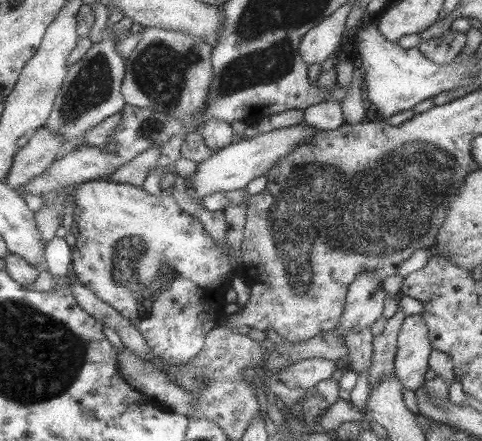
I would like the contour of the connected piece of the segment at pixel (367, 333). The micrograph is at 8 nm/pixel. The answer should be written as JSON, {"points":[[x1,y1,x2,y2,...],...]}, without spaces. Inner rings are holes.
{"points":[[370,328,348,329,345,332,345,345,349,348,352,365,347,369,359,374,369,372,370,357,373,351,373,336]]}

